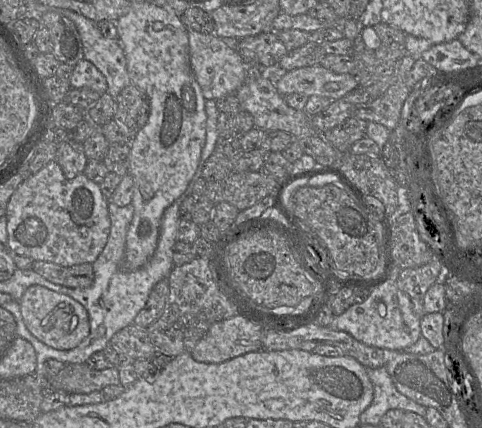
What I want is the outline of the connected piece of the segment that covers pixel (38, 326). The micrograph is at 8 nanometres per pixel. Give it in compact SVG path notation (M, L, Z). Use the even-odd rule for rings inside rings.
M40 285L30 286L19 300L23 321L39 341L56 350L76 348L90 332L87 310L73 298Z

